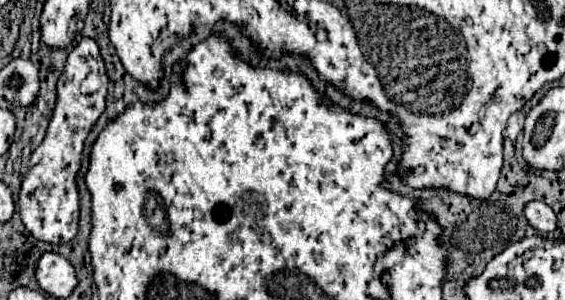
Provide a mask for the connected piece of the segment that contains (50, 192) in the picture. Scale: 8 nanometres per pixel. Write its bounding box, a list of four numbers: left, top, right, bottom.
[19,37,109,245]

